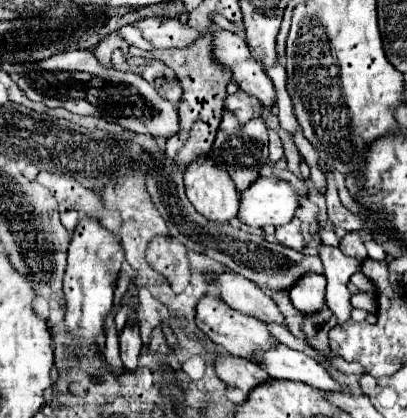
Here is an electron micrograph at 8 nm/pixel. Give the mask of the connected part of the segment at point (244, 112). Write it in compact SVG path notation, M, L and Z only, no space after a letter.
M236 91L232 95L226 95L224 99L224 109L234 113L240 121L240 125L246 125L250 119L254 119L256 115L262 113L262 105L256 97L246 95L244 91Z

